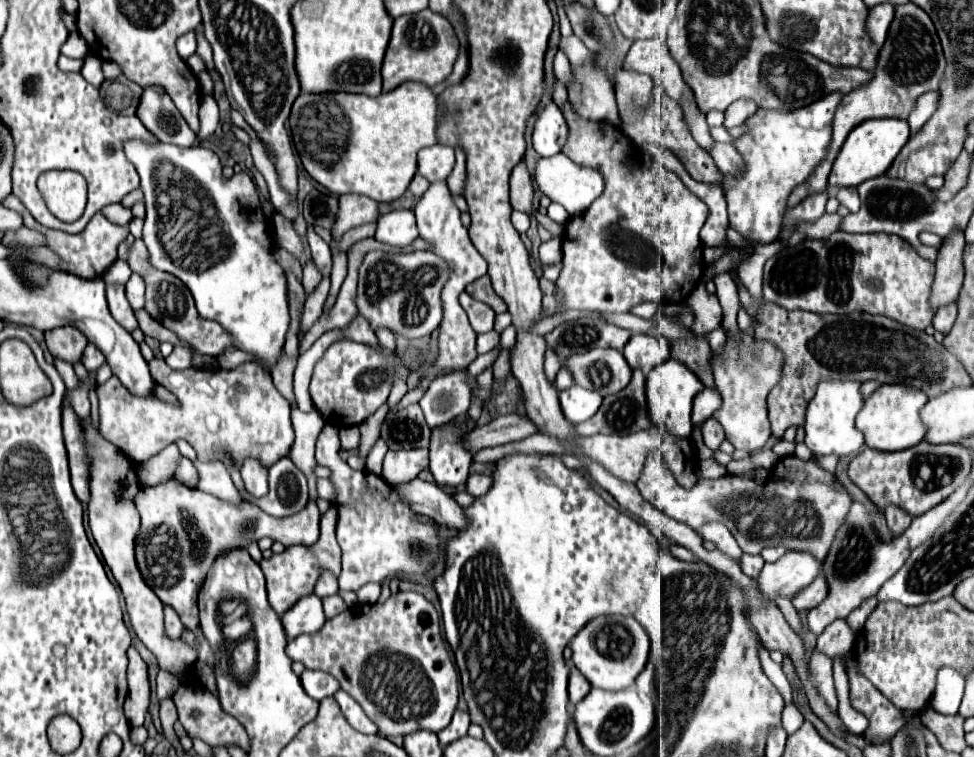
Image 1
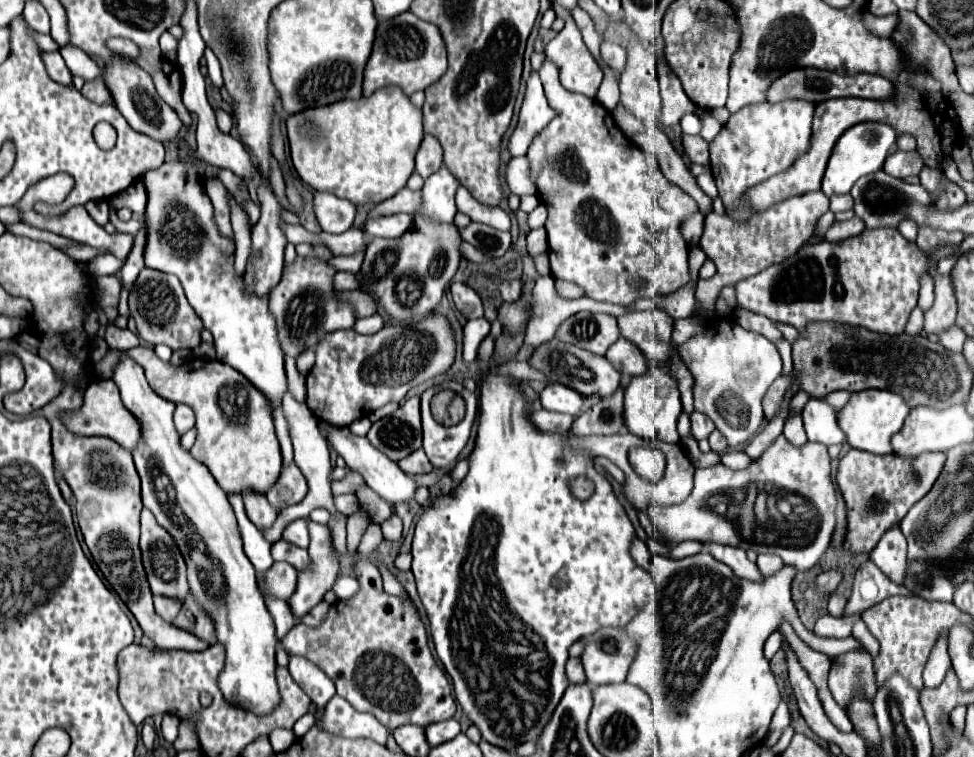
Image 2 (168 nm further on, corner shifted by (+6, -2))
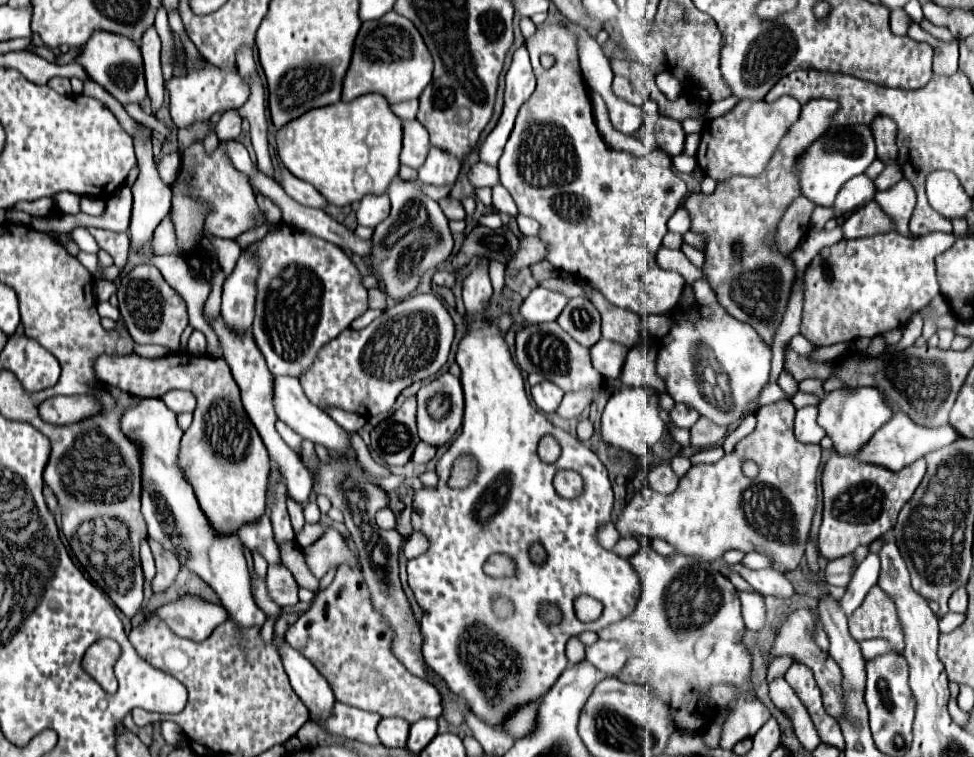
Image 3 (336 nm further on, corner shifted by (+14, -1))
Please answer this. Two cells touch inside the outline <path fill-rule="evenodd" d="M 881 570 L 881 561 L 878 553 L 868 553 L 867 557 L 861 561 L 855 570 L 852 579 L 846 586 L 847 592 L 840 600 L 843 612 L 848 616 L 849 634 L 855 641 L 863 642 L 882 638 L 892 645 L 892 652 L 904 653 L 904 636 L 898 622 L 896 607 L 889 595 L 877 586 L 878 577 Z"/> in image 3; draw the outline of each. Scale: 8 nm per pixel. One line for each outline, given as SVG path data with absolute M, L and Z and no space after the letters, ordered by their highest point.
M868 553L855 570L852 579L846 586L847 592L840 600L840 606L846 616L850 615L857 607L861 606L863 600L876 585L881 570L881 561L878 553Z
M877 584L871 587L861 606L848 615L848 628L857 642L882 638L892 645L892 652L904 653L904 636L896 607Z

